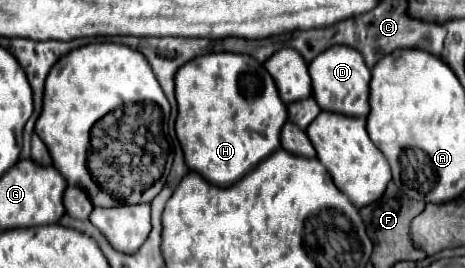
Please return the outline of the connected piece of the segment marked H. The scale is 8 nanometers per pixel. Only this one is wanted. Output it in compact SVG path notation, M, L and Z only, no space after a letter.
M209 53L185 63L175 75L175 95L179 115L175 123L177 139L185 153L185 163L213 185L227 187L245 177L259 161L269 157L279 145L281 127L287 121L287 107L279 97L273 77L249 55L241 53Z

